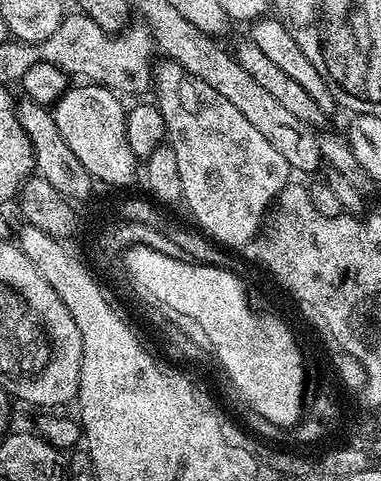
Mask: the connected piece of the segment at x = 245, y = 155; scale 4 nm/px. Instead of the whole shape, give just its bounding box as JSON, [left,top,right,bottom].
[152,58,291,250]

